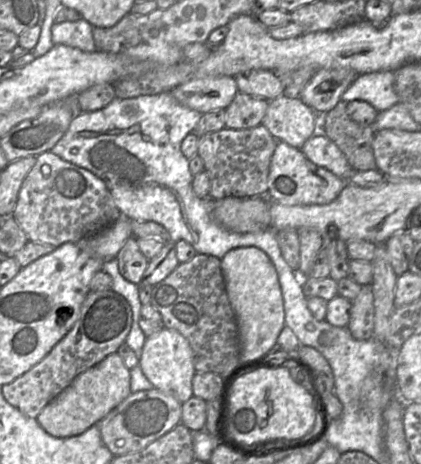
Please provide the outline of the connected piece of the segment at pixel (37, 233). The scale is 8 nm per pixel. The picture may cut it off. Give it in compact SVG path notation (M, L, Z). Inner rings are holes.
M50 151L43 152L36 157L36 163L31 168L31 170L28 172L28 174L26 175L26 177L24 178L24 180L21 184L21 187L20 187L19 193L18 193L18 197L17 197L17 201L16 201L16 205L14 207L12 214L11 214L11 217L13 217L15 219L15 221L19 224L21 229L24 231L28 241L36 242L36 243L40 243L40 244L50 244L54 247L58 247L66 242L81 241L81 240L101 231L105 227L107 227L110 224L112 224L113 222L115 222L121 216L122 216L122 214L121 214L120 210L117 208L117 206L115 205L111 193L109 192L105 183L101 179L99 179L97 176L95 176L92 172L88 171L87 169L79 167L73 163L68 162L68 161L65 161Z

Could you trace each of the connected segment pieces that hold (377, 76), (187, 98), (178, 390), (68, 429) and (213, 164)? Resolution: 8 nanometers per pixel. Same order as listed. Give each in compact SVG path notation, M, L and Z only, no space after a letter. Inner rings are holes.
M378 71L359 75L343 93L342 100L347 103L353 100L366 101L377 111L385 111L399 103L394 82L395 75L392 71Z
M193 77L171 91L182 105L201 114L226 109L238 92L235 77Z
M163 328L146 338L138 366L153 387L167 395L173 395L184 403L193 396L192 379L196 373L193 351L189 341L177 330Z
M115 352L79 374L67 388L41 410L36 419L45 432L53 437L77 436L101 421L130 394L130 369Z
M262 124L248 129L224 127L199 137L198 155L210 179L209 197L258 197L268 193L268 174L277 140Z

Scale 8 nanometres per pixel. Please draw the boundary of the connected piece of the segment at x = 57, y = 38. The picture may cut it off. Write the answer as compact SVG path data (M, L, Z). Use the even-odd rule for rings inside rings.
M84 18L76 21L65 20L53 23L51 36L54 44L63 44L85 52L96 50L93 38L93 26Z

